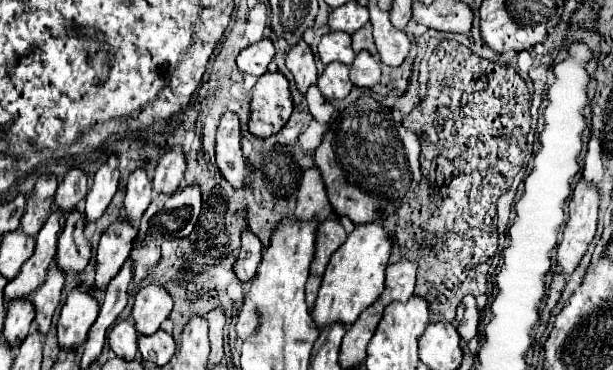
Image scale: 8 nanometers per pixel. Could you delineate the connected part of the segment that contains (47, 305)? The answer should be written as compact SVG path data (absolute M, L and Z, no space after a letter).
M54 261L50 265L50 271L46 273L46 281L30 297L32 303L34 303L34 311L36 311L34 321L36 321L36 327L42 335L46 335L48 329L50 329L52 315L54 315L58 303L60 303L62 287L64 287L64 273L56 267L56 261Z

